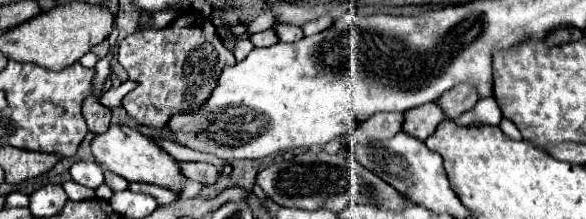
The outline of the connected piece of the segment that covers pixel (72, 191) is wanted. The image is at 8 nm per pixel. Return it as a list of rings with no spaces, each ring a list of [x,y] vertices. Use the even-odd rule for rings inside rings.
[[[73,181],[63,183],[63,191],[67,193],[69,199],[91,199],[91,197],[95,197],[95,191],[93,191],[93,189],[81,187],[81,185],[73,183]]]

